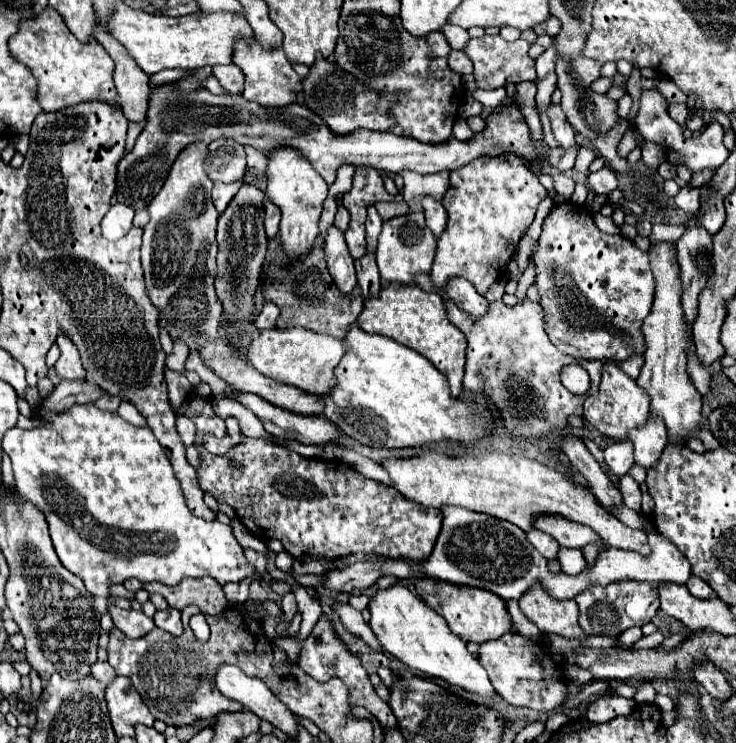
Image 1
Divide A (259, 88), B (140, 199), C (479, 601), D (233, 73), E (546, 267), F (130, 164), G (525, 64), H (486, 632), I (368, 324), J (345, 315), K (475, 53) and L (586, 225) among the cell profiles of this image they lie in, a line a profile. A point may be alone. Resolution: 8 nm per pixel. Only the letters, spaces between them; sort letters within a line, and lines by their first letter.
A
B F
C H
D
E L
G K
I
J

